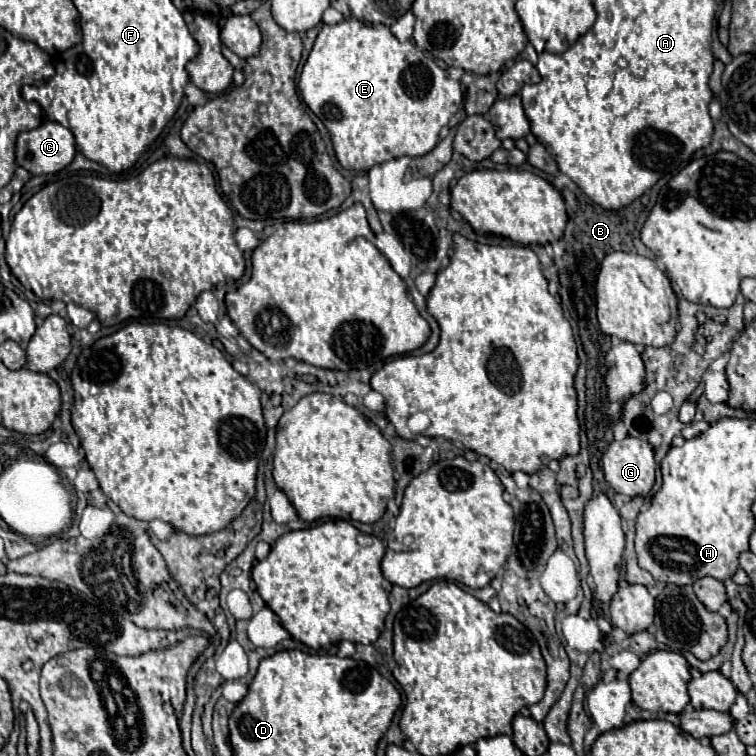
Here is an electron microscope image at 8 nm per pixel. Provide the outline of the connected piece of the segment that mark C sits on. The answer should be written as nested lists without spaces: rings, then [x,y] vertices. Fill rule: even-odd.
[[[53,121],[41,123],[37,129],[23,131],[17,137],[17,165],[31,175],[57,173],[75,157],[73,133]]]

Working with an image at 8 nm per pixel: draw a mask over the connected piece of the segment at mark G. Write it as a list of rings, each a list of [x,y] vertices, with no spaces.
[[[637,437],[611,441],[603,453],[605,481],[615,493],[629,497],[647,495],[655,483],[653,447]]]

